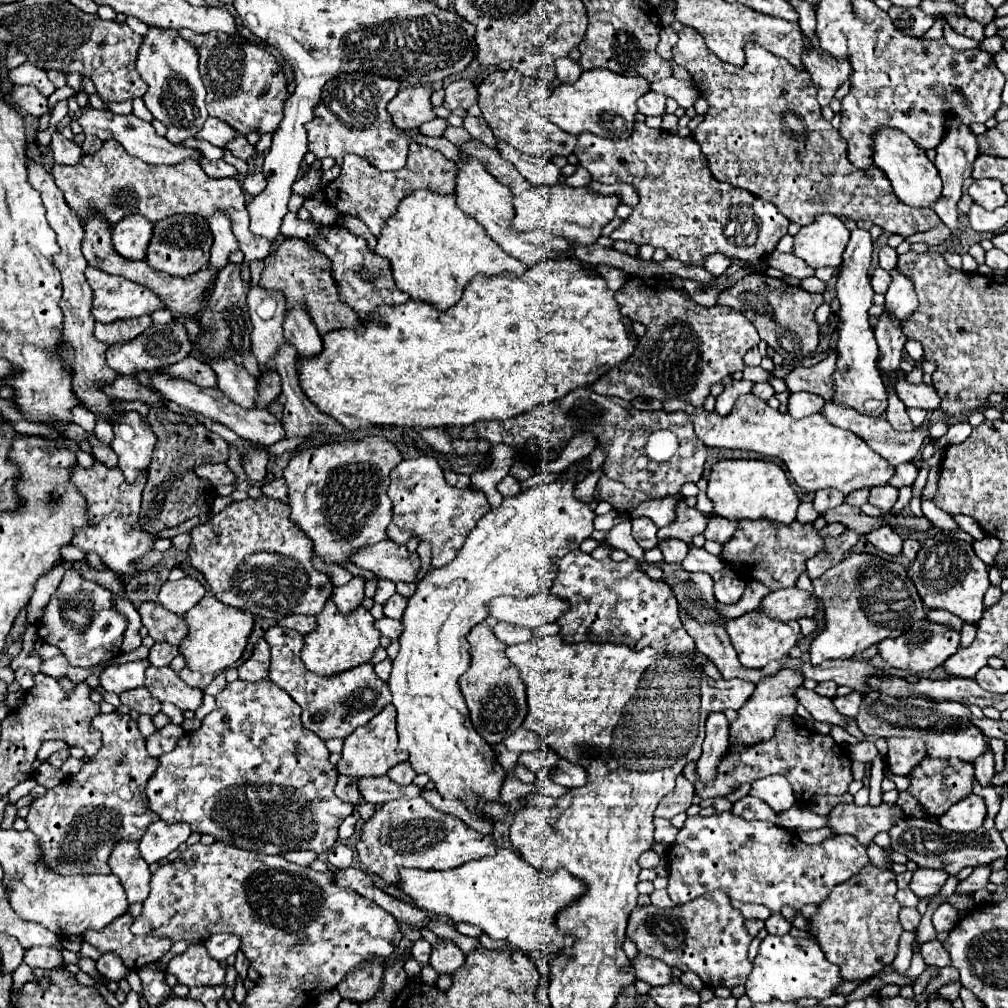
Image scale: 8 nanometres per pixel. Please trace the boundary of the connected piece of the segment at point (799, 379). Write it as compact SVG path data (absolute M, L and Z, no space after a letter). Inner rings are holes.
M833 352L829 354L827 360L819 362L817 366L811 368L797 368L793 370L785 382L789 392L813 392L823 396L827 402L833 400L833 368L835 368L835 360L837 356L833 356Z

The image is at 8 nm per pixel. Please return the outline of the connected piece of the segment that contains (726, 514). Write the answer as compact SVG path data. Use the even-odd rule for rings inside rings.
M721 460L709 476L707 496L715 504L715 514L729 520L769 520L791 524L799 498L791 488L785 470L773 460Z

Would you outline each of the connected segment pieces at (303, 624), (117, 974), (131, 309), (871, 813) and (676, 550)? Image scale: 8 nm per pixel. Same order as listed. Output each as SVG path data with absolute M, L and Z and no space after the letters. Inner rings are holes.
M297 614L283 618L279 624L285 626L285 628L291 628L291 630L297 630L301 634L309 634L309 632L313 632L317 628L315 616L297 616Z
M103 954L99 960L97 960L97 970L101 976L105 976L107 980L111 982L119 982L127 976L129 968L123 966L121 958L117 954Z
M87 266L85 278L93 290L93 316L97 322L115 322L115 320L125 320L125 318L139 318L143 314L151 314L159 308L165 308L163 302L157 300L157 296L151 290L147 290L141 284L135 284L123 276L111 276L95 266Z
M839 804L831 810L829 826L835 834L849 834L855 836L861 846L869 846L869 842L875 838L875 834L883 830L891 830L897 820L907 818L903 808L897 804L885 804L879 806L857 806L857 804Z
M665 538L659 542L659 548L665 556L665 562L683 562L687 556L687 544L677 538Z

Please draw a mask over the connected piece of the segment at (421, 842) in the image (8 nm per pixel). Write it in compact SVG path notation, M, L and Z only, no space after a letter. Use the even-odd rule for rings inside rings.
M417 796L411 800L385 802L385 806L363 826L357 852L359 860L369 870L381 876L387 884L395 884L399 880L399 868L449 870L469 860L495 856L497 848L493 836L483 836L471 830L459 818L435 810L425 798Z

